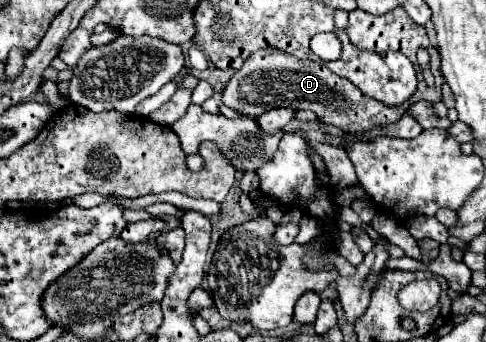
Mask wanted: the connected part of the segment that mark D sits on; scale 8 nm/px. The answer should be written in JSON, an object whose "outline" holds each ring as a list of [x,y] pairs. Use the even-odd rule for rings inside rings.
{"outline":[[[256,50],[244,66],[230,78],[222,92],[222,100],[228,108],[244,116],[260,116],[272,108],[292,108],[292,110],[312,110],[316,116],[328,116],[328,124],[340,124],[342,132],[364,134],[376,126],[388,126],[400,120],[408,108],[408,100],[400,106],[384,106],[378,100],[362,94],[350,80],[332,74],[324,64],[302,62],[292,54],[272,50],[266,58],[264,52]],[[272,74],[272,76],[270,76]],[[266,76],[266,80],[264,80]]]}

